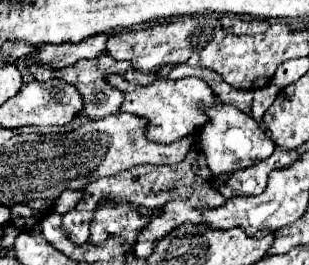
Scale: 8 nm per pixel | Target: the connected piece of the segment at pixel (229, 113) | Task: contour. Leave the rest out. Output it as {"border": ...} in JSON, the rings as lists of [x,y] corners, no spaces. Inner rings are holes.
{"border":[[[218,103],[212,109],[206,109],[206,115],[210,117],[210,121],[200,129],[200,135],[202,135],[200,149],[206,157],[206,165],[214,179],[222,173],[234,173],[238,169],[246,169],[254,165],[254,161],[260,161],[272,155],[276,147],[274,139],[266,131],[262,131],[260,125],[250,115],[242,113],[232,105],[222,105],[222,103]]]}

